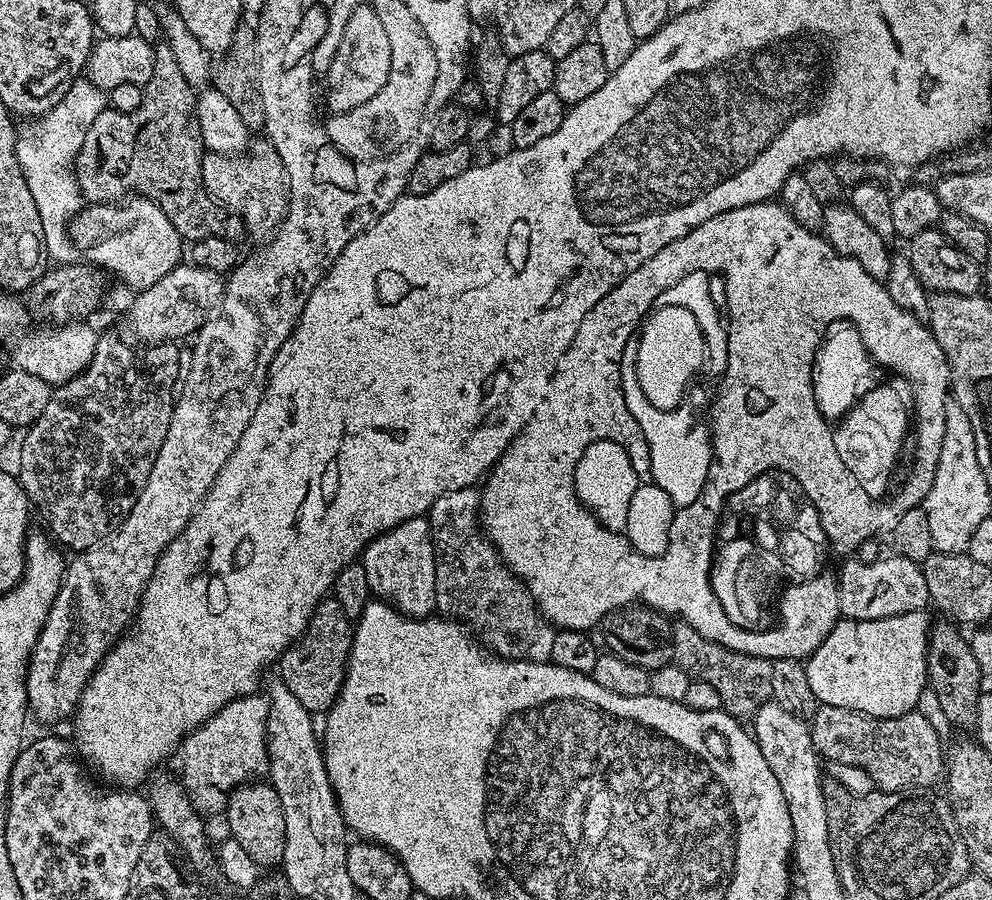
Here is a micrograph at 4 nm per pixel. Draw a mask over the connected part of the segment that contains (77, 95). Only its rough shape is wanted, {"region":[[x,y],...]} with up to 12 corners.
{"region":[[78,78],[16,138],[44,250],[78,256],[74,169],[105,89]]}

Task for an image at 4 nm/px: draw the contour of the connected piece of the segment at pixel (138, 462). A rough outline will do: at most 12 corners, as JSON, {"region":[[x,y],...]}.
{"region":[[101,333],[23,433],[57,545],[95,548],[166,442],[181,349]]}

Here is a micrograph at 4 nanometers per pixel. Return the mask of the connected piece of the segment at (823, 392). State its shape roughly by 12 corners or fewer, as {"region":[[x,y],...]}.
{"region":[[832,320],[812,367],[816,405],[839,422],[879,383],[857,325]]}

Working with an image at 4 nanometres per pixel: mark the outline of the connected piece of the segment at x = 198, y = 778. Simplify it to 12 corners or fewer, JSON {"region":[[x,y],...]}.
{"region":[[242,696],[184,737],[197,812],[268,771],[268,697]]}

